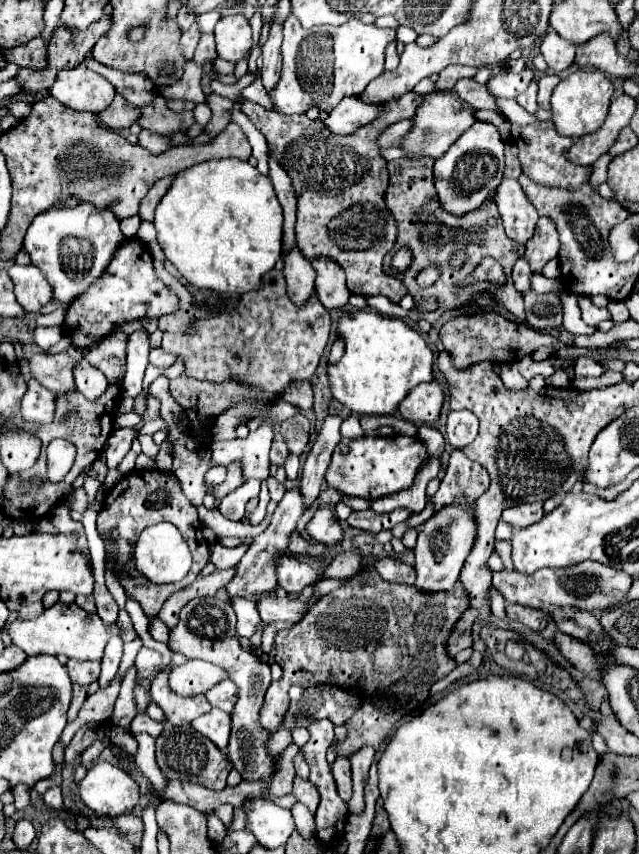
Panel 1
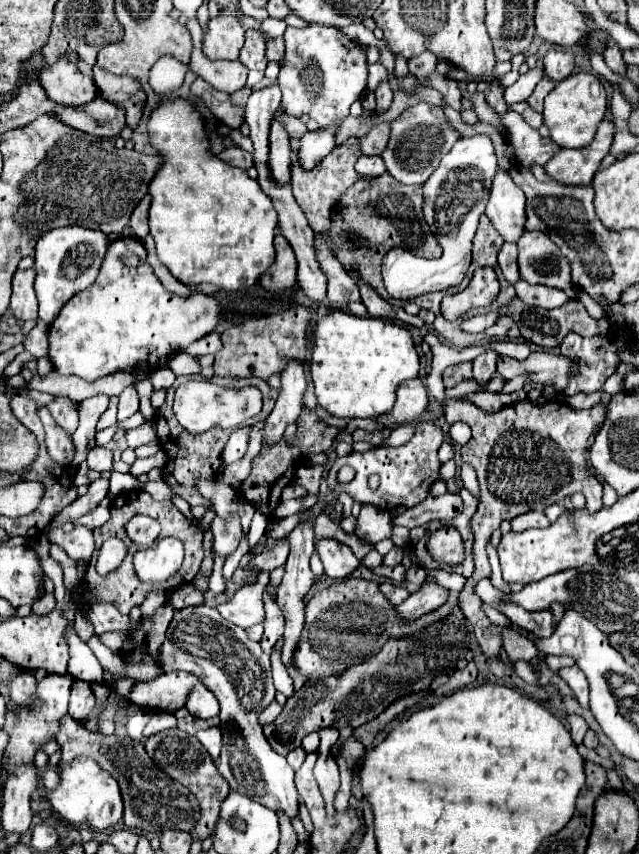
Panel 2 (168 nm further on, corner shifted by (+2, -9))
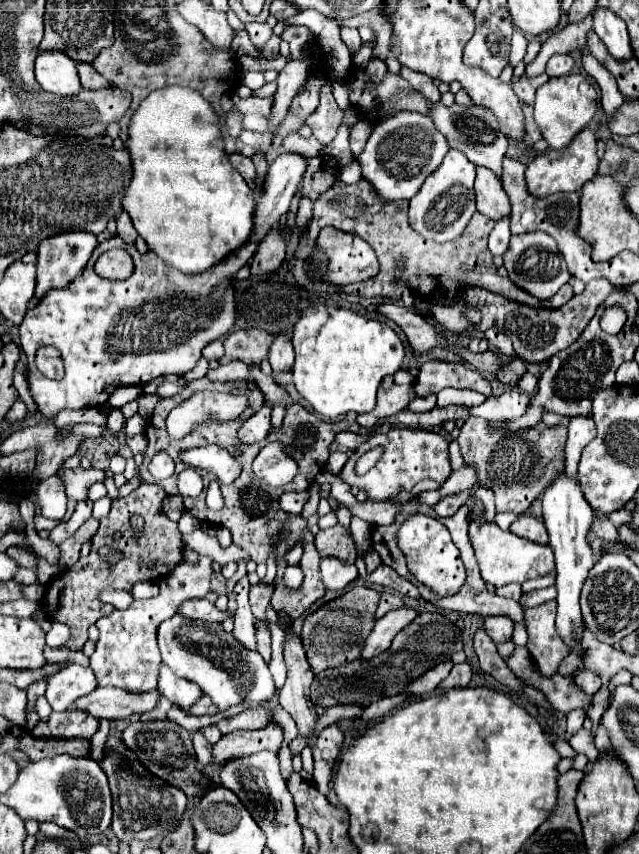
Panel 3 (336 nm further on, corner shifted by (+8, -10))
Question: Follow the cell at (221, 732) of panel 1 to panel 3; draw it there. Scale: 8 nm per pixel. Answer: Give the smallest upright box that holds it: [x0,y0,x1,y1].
[194,732,212,768]

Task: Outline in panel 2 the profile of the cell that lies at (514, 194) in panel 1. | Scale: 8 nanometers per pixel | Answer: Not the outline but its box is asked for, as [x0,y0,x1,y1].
[486,171,526,243]

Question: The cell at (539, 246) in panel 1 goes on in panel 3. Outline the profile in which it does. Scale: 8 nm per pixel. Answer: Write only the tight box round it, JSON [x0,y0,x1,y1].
[504,232,570,300]

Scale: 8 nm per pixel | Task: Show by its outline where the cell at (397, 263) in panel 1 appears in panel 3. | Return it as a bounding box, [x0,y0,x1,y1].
[408,150,476,242]

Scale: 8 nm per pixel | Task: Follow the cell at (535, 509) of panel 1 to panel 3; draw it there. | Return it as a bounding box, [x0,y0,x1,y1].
[510,516,548,544]

